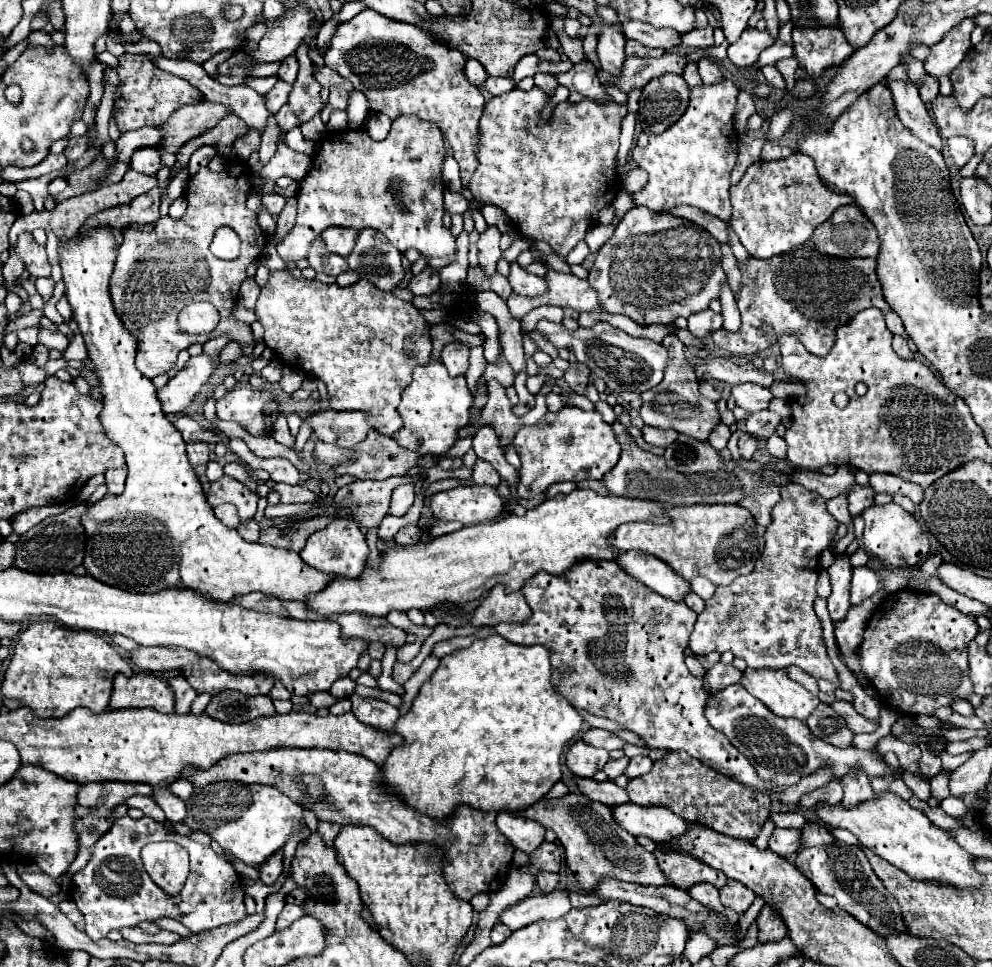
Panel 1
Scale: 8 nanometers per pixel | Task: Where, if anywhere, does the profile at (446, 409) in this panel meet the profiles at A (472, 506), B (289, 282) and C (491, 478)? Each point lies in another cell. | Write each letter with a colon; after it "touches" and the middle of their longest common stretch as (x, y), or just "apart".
A: apart
B: touches (401, 396)
C: apart

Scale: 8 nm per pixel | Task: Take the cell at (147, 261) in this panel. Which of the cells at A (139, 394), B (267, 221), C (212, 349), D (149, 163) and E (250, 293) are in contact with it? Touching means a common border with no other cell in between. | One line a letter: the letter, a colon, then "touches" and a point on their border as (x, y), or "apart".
A: touches (121, 320)
B: touches (261, 228)
C: touches (218, 336)
D: apart
E: touches (239, 289)

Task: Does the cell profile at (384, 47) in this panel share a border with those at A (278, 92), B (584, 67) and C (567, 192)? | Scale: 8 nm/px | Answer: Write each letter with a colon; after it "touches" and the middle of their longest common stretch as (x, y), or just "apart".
A: apart
B: apart
C: touches (477, 145)

